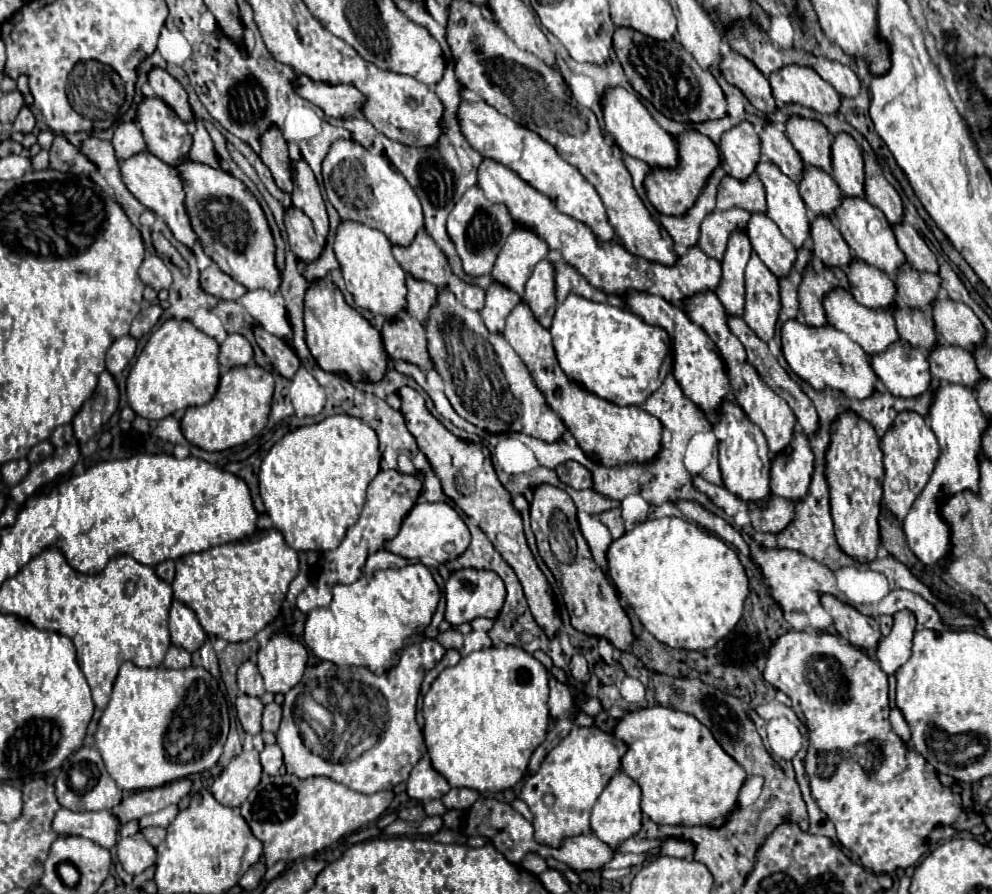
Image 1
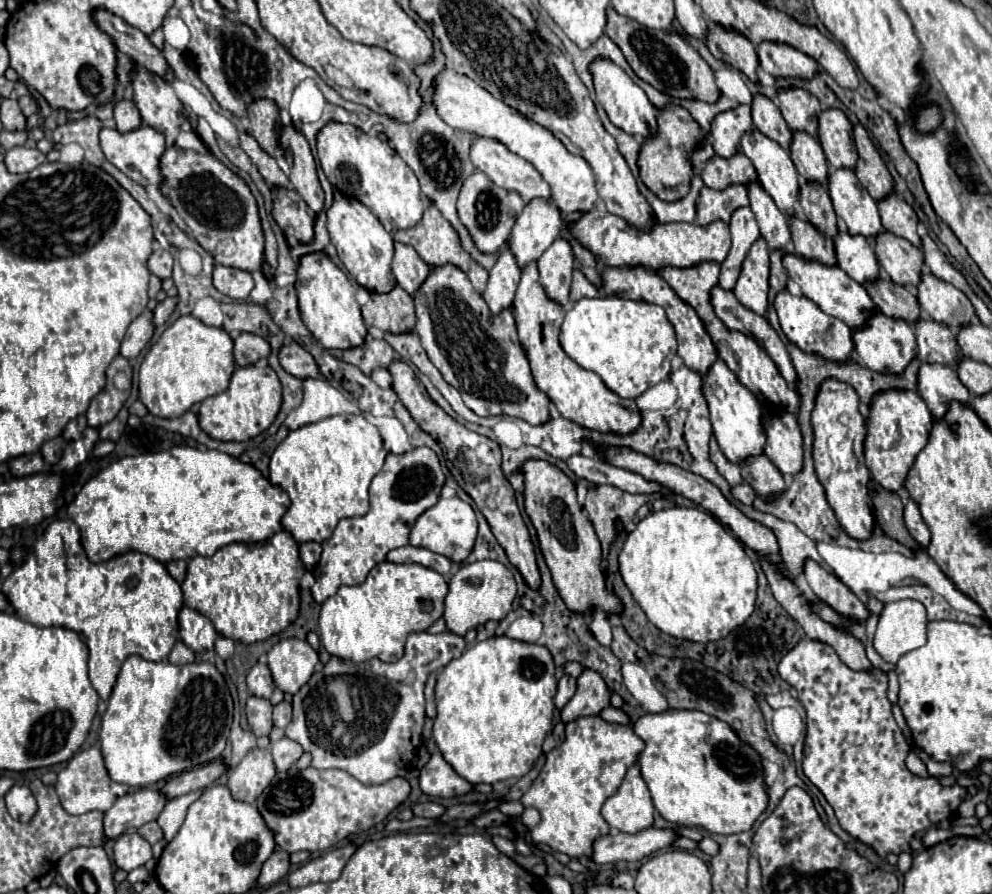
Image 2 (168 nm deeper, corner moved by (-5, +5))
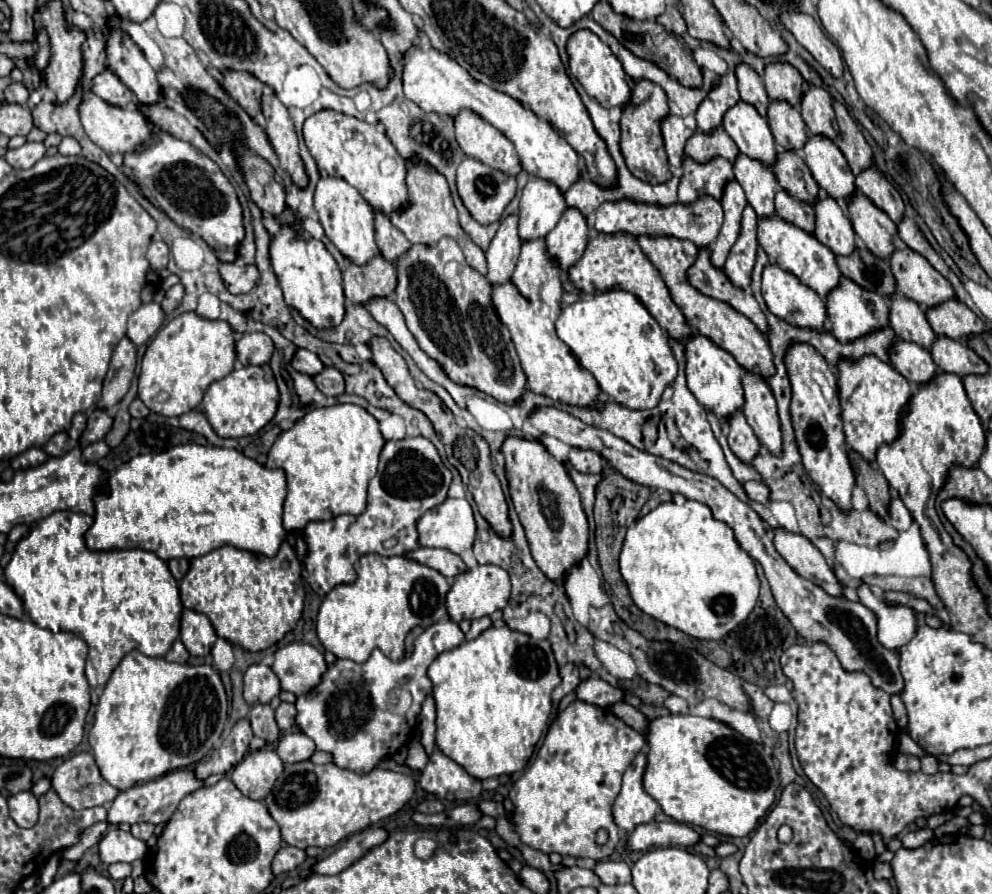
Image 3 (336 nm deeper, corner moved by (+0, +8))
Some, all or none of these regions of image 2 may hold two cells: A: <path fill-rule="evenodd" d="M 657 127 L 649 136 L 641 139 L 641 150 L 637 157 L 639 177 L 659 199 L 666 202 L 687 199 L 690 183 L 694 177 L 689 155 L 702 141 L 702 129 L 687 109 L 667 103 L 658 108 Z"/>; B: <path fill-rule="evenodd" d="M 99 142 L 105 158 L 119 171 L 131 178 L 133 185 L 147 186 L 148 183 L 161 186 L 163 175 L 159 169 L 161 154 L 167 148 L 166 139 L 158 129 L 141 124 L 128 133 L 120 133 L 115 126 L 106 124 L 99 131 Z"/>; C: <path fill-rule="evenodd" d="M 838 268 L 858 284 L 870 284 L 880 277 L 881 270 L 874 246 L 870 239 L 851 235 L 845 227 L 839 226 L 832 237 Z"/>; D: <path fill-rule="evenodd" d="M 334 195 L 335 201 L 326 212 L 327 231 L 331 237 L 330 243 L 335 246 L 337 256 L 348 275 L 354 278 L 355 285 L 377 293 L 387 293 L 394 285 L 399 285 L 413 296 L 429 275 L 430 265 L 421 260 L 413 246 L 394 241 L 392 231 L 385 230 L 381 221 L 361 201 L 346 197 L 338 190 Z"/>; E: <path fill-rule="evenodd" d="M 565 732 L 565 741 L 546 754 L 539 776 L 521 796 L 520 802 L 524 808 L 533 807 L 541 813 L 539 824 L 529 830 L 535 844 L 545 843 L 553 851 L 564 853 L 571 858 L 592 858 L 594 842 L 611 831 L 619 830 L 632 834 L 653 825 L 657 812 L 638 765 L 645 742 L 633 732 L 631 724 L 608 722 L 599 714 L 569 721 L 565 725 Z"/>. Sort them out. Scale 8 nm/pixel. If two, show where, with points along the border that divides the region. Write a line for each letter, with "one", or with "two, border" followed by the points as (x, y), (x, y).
A: one
B: one
C: one
D: two, border (394, 241), (390, 269), (396, 284)
E: two, border (637, 764), (634, 764), (624, 774), (618, 789), (602, 805), (600, 813), (611, 830)

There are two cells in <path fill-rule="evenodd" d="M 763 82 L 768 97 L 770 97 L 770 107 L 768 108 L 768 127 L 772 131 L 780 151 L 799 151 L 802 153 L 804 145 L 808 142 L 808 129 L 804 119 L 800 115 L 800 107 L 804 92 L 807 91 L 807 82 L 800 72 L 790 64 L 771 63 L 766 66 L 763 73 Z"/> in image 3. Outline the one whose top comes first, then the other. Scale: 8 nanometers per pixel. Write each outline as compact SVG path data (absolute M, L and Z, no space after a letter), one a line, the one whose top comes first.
M771 63L763 73L763 82L771 101L786 102L793 109L800 109L808 85L796 68L786 63Z
M771 101L767 121L780 151L794 150L802 153L809 135L799 109L793 109L786 102Z

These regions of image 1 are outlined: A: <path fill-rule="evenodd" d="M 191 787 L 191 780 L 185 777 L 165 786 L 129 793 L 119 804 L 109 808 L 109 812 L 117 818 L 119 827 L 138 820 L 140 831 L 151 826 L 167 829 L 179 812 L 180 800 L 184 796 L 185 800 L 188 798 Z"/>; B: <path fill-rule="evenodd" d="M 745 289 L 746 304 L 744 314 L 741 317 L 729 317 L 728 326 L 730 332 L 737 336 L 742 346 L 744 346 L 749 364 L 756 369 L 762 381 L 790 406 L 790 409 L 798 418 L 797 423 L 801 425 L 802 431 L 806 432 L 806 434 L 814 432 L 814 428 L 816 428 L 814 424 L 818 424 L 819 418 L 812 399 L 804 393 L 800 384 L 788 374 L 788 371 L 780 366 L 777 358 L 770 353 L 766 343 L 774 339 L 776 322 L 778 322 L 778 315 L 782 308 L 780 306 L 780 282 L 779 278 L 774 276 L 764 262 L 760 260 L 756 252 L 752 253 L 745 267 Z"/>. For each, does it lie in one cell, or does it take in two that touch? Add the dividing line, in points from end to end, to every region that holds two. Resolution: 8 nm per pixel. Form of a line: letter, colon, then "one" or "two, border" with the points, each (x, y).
A: two, border (179, 806), (176, 804), (167, 805), (154, 813), (144, 815), (138, 820)
B: two, border (741, 317), (752, 330), (765, 342)

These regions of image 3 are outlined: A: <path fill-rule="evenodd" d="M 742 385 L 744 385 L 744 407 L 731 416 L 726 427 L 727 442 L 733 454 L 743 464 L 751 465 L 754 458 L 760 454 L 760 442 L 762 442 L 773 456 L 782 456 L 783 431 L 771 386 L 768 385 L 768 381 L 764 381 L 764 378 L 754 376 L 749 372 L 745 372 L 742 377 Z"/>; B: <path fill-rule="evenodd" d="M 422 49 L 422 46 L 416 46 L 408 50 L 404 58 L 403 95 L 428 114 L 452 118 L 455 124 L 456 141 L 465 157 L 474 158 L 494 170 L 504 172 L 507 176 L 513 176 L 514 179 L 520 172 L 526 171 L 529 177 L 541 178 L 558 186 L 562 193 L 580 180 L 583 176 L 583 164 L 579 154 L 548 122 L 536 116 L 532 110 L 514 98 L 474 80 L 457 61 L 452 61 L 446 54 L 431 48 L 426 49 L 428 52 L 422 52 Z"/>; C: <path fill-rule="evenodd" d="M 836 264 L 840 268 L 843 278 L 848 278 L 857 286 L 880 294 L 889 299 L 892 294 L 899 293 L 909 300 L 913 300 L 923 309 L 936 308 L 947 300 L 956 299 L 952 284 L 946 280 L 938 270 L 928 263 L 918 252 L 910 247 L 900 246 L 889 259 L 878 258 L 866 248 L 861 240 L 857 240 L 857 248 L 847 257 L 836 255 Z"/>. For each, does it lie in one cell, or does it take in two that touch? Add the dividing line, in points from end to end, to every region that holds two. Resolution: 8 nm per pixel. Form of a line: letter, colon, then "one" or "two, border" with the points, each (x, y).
A: two, border (741, 411), (751, 427), (759, 442)
B: two, border (452, 118), (460, 111), (468, 109), (493, 125), (513, 145), (523, 170)
C: two, border (889, 259), (888, 263), (891, 274), (895, 279), (897, 292)

